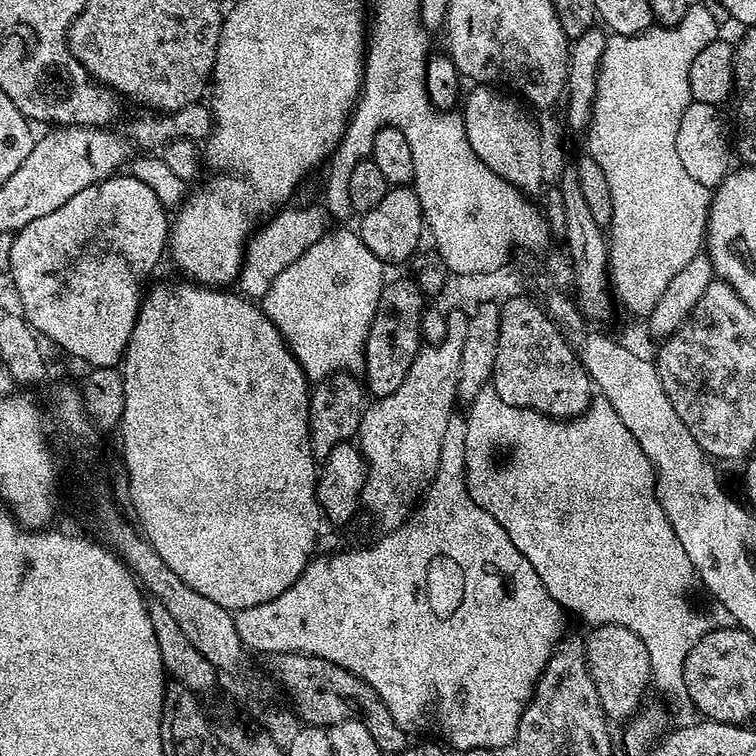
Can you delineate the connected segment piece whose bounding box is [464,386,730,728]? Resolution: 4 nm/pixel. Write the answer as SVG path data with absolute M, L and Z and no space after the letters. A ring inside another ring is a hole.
M489 386L478 390L478 394L467 405L467 408L468 426L466 428L466 470L464 474L468 482L468 496L474 498L474 502L478 502L482 510L486 510L486 514L495 518L498 526L506 530L506 534L510 534L510 542L514 542L514 546L522 550L526 562L534 566L542 586L546 586L546 590L560 603L561 608L567 610L571 615L573 612L574 615L581 616L588 626L617 624L626 626L626 630L634 630L634 634L642 638L642 643L646 646L646 654L650 654L652 684L662 695L668 696L668 704L672 707L675 723L681 728L697 723L698 713L684 681L684 663L690 650L694 650L694 646L700 639L714 629L727 625L730 617L721 604L713 603L712 612L699 612L688 601L688 591L692 588L692 580L694 584L697 579L696 571L690 558L686 558L686 550L682 550L682 542L678 542L678 534L674 534L674 526L670 526L670 518L666 518L656 497L656 471L653 470L652 463L648 461L646 454L642 454L642 446L634 442L634 434L630 434L622 418L614 414L614 406L610 406L610 402L606 402L603 398L596 398L588 405L588 410L583 416L573 416L570 420L554 420L550 416L544 416L541 412L510 406L502 402L502 398L498 398L495 390ZM504 451L509 452L508 461L500 465L496 461L496 455Z

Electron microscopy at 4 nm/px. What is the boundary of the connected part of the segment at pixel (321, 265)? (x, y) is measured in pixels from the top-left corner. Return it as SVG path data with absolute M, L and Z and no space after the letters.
M333 227L296 262L292 262L286 270L278 274L266 290L262 299L264 313L282 334L288 349L302 366L309 381L321 380L335 372L363 373L367 334L386 285L384 271L384 261L370 254L370 250L362 242L359 231L352 229L351 232L348 228Z

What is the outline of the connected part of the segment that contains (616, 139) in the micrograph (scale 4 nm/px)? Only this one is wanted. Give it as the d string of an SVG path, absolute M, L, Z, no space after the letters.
M692 2L682 22L676 25L656 26L636 36L609 35L597 70L592 119L586 129L586 152L598 166L602 166L602 174L606 174L612 195L612 223L607 237L610 288L619 303L621 300L634 315L641 318L654 310L666 286L695 255L702 252L706 240L712 192L686 174L678 158L675 134L682 115L693 101L690 65L699 51L719 36L718 24L711 10Z

